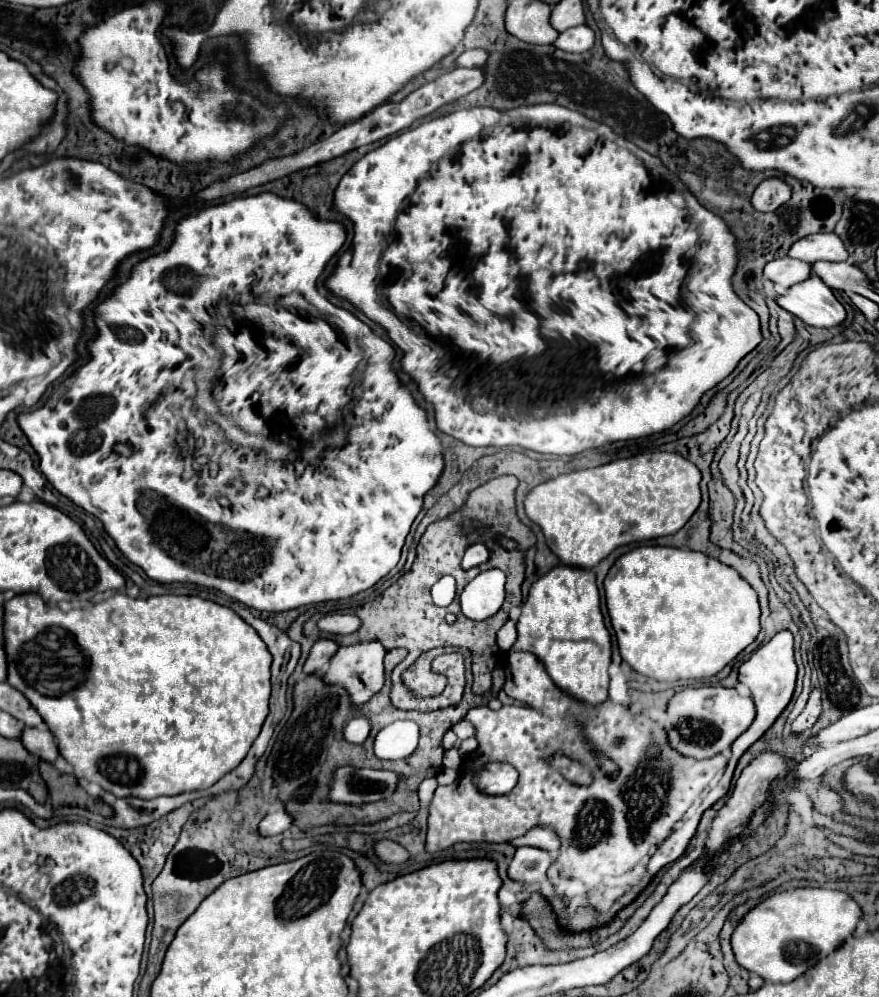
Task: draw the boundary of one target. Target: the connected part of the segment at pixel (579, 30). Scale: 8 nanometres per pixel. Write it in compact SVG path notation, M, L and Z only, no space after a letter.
M588 25L566 29L554 41L554 47L560 47L562 51L568 51L568 53L584 53L592 49L592 45L594 45L594 31Z

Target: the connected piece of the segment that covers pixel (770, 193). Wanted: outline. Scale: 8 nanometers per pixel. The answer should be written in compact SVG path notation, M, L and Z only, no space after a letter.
M766 179L762 181L754 195L752 195L752 207L762 213L776 211L780 205L784 205L790 199L790 187L780 179Z

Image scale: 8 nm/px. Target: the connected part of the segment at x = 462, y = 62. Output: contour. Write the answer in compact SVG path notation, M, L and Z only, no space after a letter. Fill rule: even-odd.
M470 49L456 59L456 67L482 67L486 59L488 59L488 53L484 53L482 49Z

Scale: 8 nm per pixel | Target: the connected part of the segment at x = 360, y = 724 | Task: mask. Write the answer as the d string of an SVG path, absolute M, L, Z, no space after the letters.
M358 713L342 727L344 739L346 739L348 743L352 743L352 745L364 743L366 737L368 737L368 733L370 733L370 721L368 721L366 717L358 715Z

